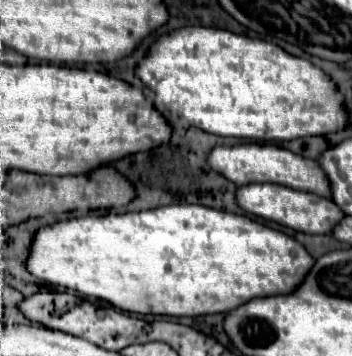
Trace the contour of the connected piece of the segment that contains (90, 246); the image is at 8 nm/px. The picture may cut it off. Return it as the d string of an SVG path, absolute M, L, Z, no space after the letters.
M170 204L142 212L68 218L42 226L30 244L26 268L30 274L52 284L78 292L84 298L110 302L122 312L162 316L204 316L230 312L258 296L286 294L304 280L314 258L294 238L272 230L248 216L230 214L198 204Z

